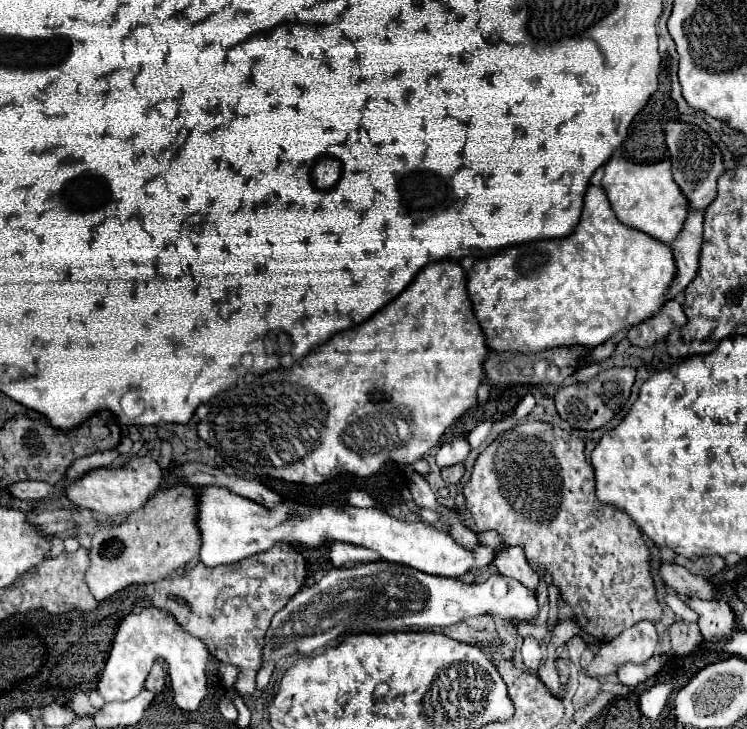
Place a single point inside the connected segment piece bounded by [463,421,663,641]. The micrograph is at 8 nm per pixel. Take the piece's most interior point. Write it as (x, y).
(533, 485)

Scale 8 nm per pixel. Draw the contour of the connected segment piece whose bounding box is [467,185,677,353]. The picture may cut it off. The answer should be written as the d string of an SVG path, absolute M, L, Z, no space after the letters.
M589 185L587 193L585 193L585 205L583 205L581 221L579 221L579 225L575 227L575 231L571 235L561 237L561 239L537 239L537 241L529 241L525 245L513 245L513 247L495 251L489 257L477 259L473 269L467 273L467 289L471 293L475 315L477 315L479 323L481 323L481 327L485 331L489 349L517 351L517 353L537 353L537 351L545 351L545 349L553 349L553 347L575 347L575 345L583 345L583 347L591 349L595 345L605 343L607 339L617 335L621 329L629 329L629 327L641 323L643 319L653 317L665 305L667 293L669 293L671 283L673 283L675 277L677 277L677 265L675 265L673 249L669 245L663 245L661 241L655 241L655 237L647 237L647 233L639 233L637 229L631 229L631 227L623 225L621 221L617 221L603 187Z

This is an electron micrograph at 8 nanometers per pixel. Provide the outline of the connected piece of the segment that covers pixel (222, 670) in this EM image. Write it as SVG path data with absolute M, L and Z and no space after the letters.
M223 663L219 665L219 677L221 677L221 681L225 683L227 689L235 685L239 673L241 673L241 669L235 669L235 665L223 665Z

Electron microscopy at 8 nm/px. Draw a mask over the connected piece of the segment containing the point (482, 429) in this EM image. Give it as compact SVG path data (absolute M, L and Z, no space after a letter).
M481 421L481 423L469 433L467 441L471 443L471 449L477 449L477 447L485 441L485 437L487 437L489 431L491 431L491 427L493 427L493 421Z

